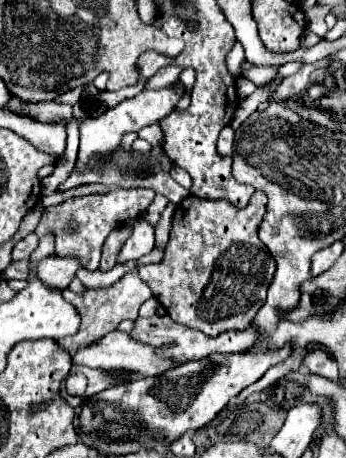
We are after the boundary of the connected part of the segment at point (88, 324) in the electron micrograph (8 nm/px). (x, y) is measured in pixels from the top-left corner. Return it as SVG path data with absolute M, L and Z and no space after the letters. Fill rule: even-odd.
M153 247L153 251L151 251L149 255L145 255L143 259L137 261L137 267L135 267L133 271L125 273L125 275L123 275L117 283L113 283L111 287L85 289L83 295L77 295L77 293L65 289L65 291L63 291L63 297L69 299L69 301L75 305L75 309L79 311L79 315L81 315L81 325L79 325L79 331L77 331L75 335L59 339L59 345L61 345L69 355L75 355L75 351L77 351L79 347L85 347L85 345L89 345L89 343L101 339L103 335L115 331L117 325L119 325L123 319L137 319L139 307L151 297L151 289L147 287L147 283L143 283L143 281L139 279L137 269L143 267L143 265L149 265L149 263L159 263L159 261L163 261L163 251L165 251L165 247Z

